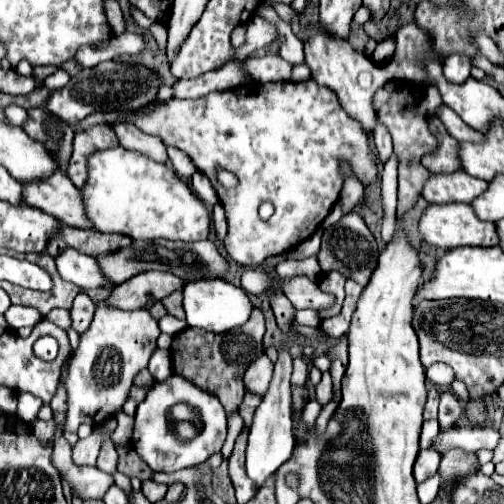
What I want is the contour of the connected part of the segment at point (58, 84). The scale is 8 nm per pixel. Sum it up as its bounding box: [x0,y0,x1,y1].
[43,69,69,91]

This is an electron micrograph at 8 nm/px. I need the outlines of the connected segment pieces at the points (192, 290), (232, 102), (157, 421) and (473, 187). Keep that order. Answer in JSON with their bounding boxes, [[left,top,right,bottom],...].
[[183,279,253,333],[115,79,379,267],[131,375,227,471],[423,171,487,205]]

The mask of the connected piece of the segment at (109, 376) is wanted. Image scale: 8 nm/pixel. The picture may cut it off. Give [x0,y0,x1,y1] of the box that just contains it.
[65,303,161,431]

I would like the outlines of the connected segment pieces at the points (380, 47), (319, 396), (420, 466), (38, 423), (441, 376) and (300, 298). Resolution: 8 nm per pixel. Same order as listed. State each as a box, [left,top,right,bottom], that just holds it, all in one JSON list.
[[373,37,395,65],[315,373,333,405],[415,449,441,483],[31,419,53,441],[427,363,455,389],[283,277,333,309]]

